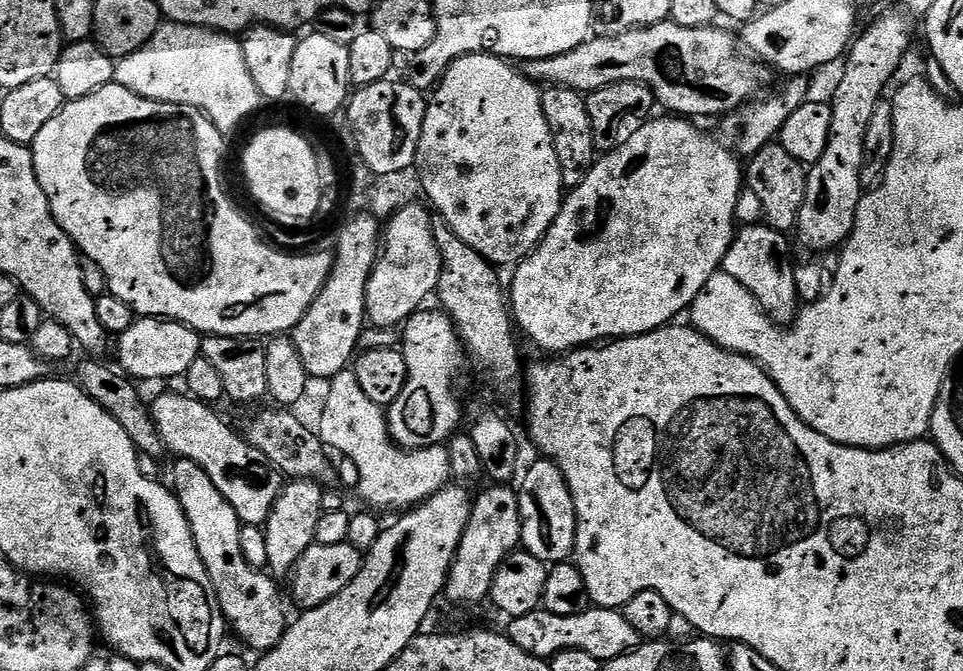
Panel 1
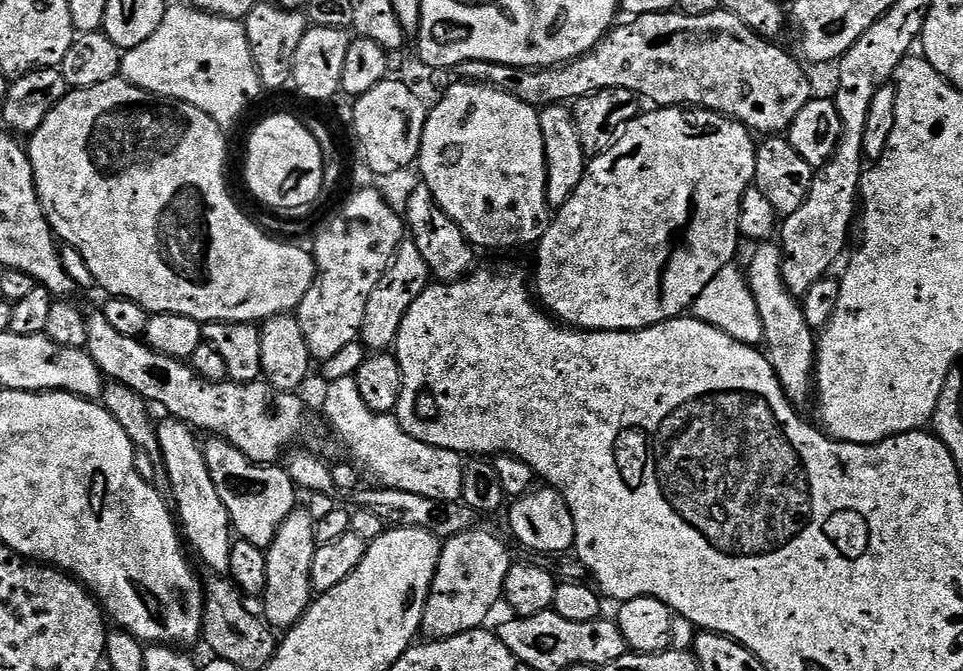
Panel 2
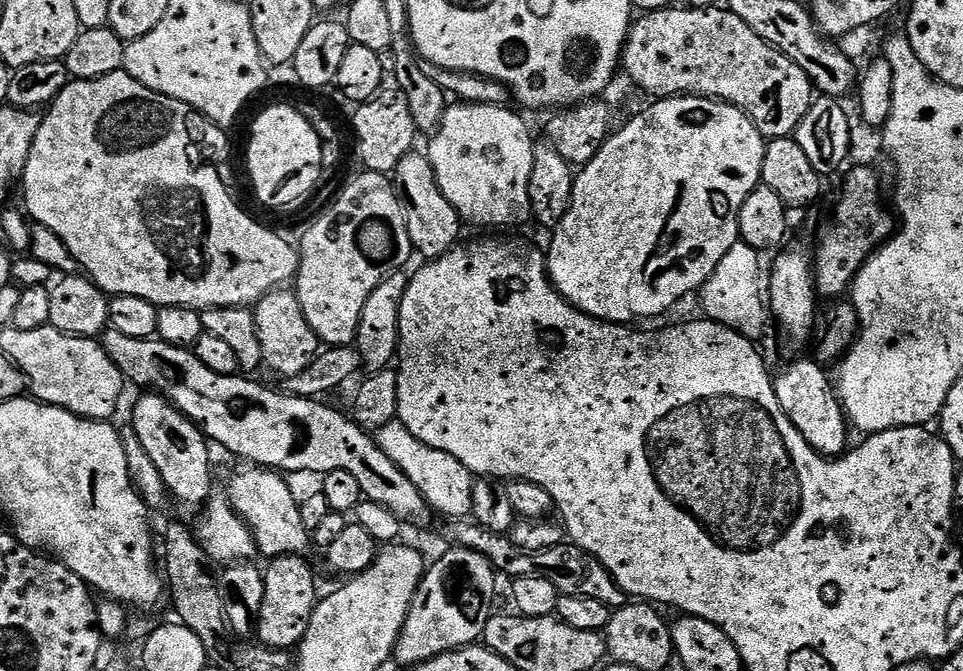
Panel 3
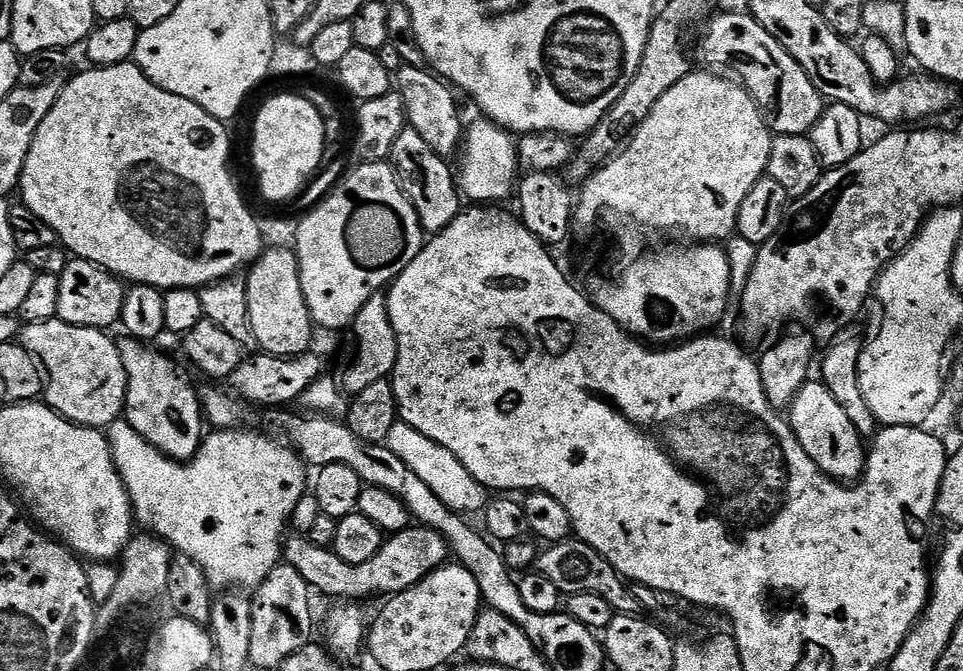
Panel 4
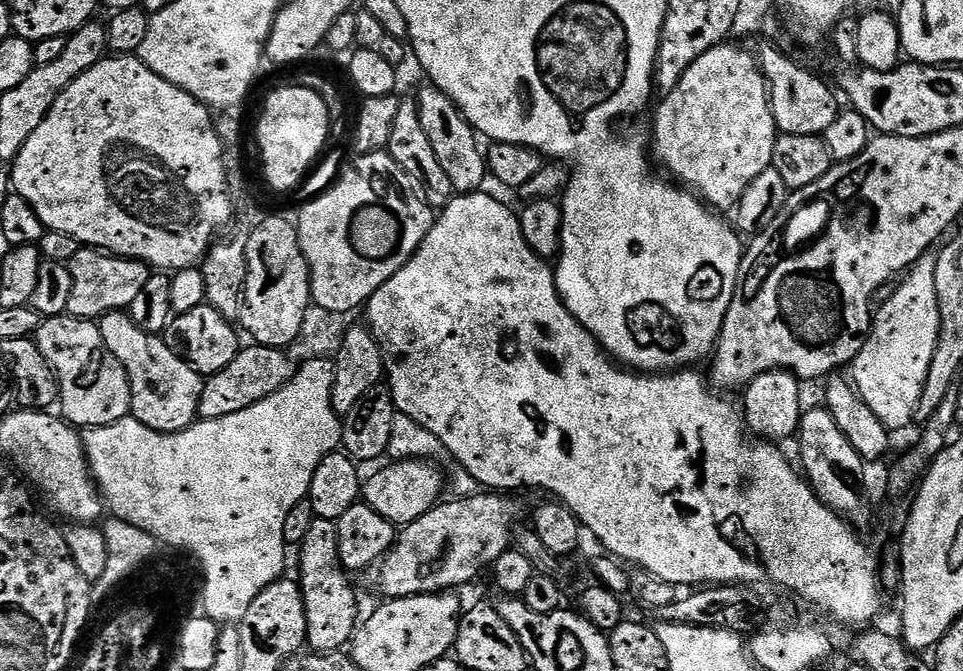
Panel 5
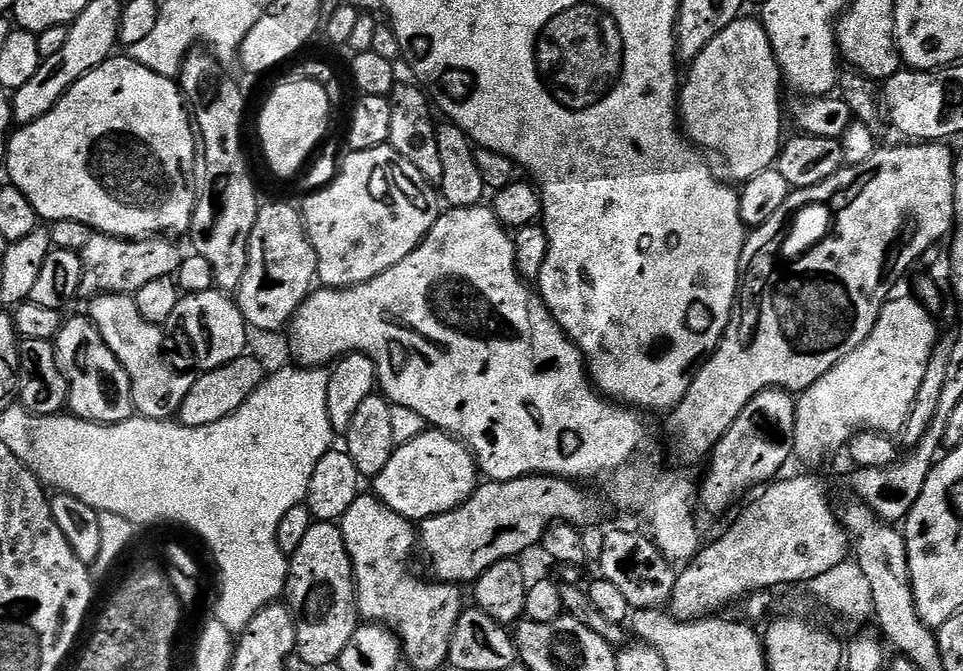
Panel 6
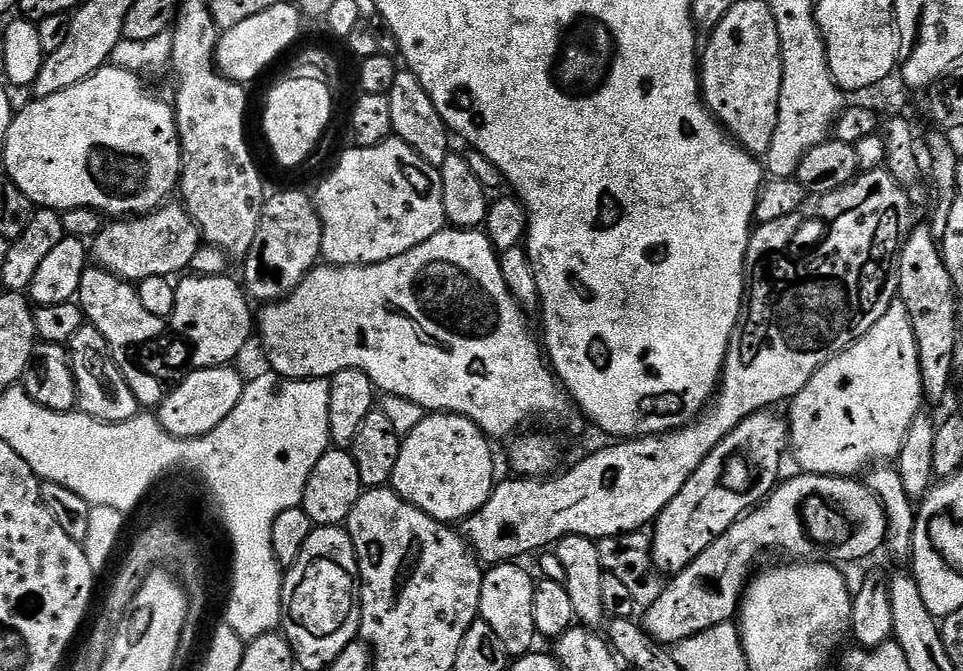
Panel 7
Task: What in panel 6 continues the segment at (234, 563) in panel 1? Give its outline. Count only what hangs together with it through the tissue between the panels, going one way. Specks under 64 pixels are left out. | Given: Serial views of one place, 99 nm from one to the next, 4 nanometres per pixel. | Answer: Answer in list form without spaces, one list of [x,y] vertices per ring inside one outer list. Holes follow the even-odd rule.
[[[131,295],[93,296],[90,303],[87,315],[130,377],[133,409],[147,420],[172,420],[179,413],[182,402],[186,402],[186,394],[190,394],[193,377],[179,376],[164,361],[160,351],[164,348],[165,329],[146,322]]]

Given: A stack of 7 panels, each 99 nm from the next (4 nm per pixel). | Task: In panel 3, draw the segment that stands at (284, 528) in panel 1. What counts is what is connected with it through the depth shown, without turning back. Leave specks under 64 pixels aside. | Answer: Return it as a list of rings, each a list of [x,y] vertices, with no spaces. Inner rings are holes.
[[[278,556],[264,572],[266,594],[262,594],[260,619],[256,621],[259,643],[267,647],[295,649],[310,626],[312,611],[317,606],[316,576],[304,556]]]

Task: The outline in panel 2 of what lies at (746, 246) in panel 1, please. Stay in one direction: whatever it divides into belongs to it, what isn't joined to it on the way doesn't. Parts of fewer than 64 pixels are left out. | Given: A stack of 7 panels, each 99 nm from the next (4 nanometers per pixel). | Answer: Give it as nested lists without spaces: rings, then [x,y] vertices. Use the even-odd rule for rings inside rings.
[[[760,242],[755,245],[756,253],[746,267],[746,283],[752,291],[754,302],[758,306],[758,318],[764,327],[763,343],[768,343],[766,355],[776,371],[778,382],[785,396],[793,406],[801,406],[813,399],[814,377],[816,374],[817,333],[806,322],[801,301],[786,286],[782,278],[783,252],[779,243]]]

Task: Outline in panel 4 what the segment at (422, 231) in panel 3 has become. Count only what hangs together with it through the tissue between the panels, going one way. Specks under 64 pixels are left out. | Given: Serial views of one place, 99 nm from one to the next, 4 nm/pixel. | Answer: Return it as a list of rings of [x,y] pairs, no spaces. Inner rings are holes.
[[[405,126],[402,134],[394,141],[394,150],[390,157],[390,163],[396,172],[400,183],[400,189],[406,194],[406,198],[414,206],[418,214],[420,224],[425,233],[435,234],[446,230],[450,222],[462,210],[462,193],[458,187],[457,177],[445,157],[439,156],[430,145],[411,126]]]

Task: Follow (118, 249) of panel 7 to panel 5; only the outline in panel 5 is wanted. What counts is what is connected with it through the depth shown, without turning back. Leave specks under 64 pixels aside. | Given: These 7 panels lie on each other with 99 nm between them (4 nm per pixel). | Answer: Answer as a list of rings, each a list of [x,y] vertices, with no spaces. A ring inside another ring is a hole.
[[[82,246],[74,258],[70,258],[67,264],[72,279],[72,289],[70,290],[70,302],[68,303],[67,315],[77,316],[79,320],[99,321],[101,316],[111,312],[123,312],[131,309],[134,297],[146,286],[150,275],[150,269],[143,260],[131,260],[125,256],[114,256],[99,248]]]

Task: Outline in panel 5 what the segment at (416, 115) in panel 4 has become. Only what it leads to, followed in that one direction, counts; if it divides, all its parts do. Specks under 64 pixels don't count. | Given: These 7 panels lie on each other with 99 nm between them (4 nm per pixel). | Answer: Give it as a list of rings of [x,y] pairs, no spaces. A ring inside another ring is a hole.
[[[425,86],[420,96],[415,97],[415,102],[420,111],[422,126],[430,138],[430,146],[434,146],[434,154],[438,162],[442,162],[442,170],[446,170],[446,178],[450,178],[453,193],[481,191],[485,187],[484,180],[489,179],[488,166],[478,133],[471,122],[460,113],[456,103],[437,88]]]

